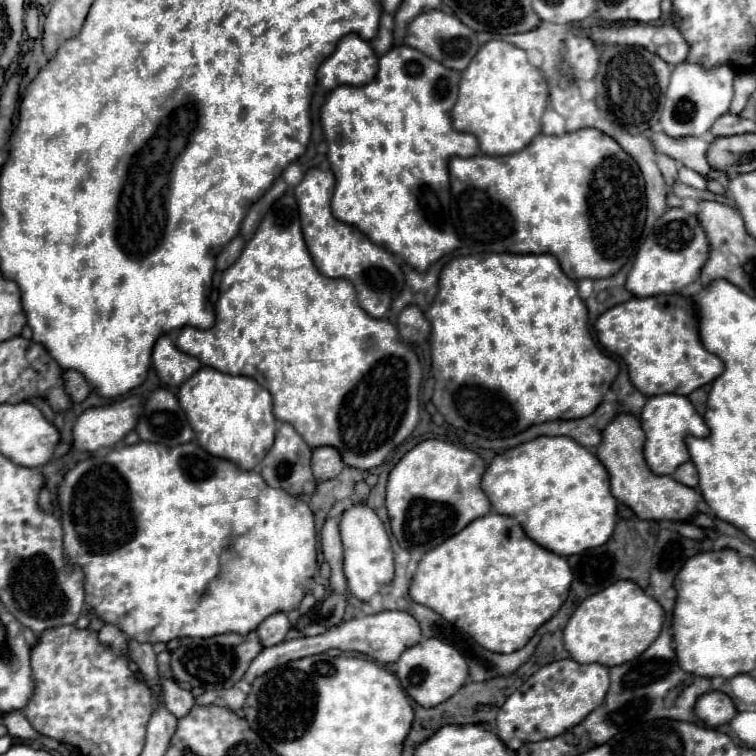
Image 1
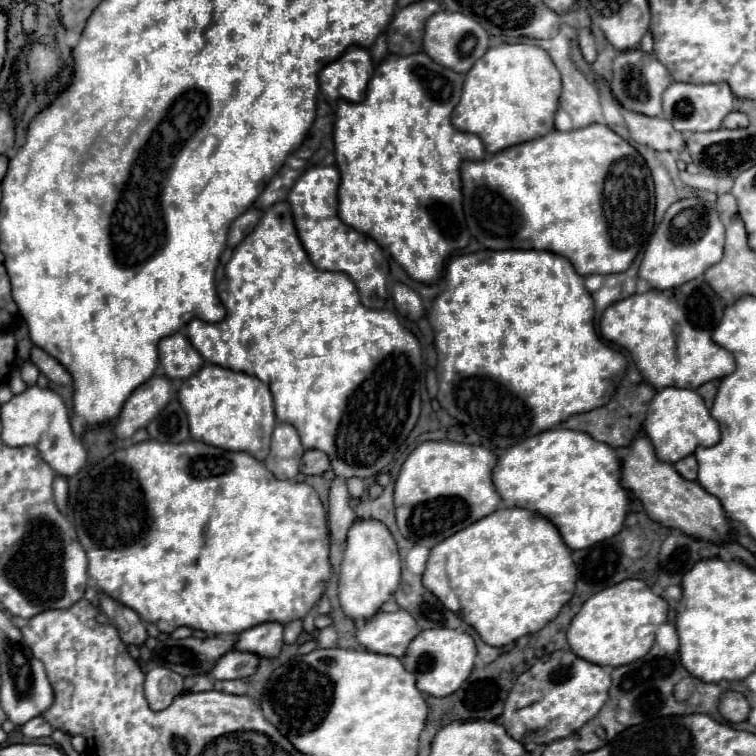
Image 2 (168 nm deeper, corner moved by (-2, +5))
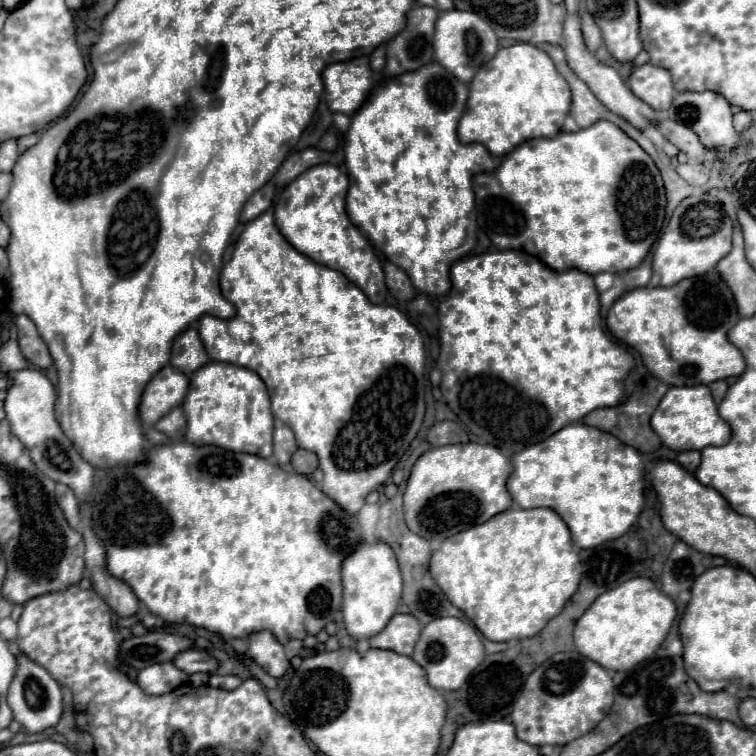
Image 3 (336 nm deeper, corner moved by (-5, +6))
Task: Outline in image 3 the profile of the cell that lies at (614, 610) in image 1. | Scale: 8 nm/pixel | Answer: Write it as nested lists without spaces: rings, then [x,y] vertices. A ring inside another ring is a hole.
[[[634,577],[616,589],[600,595],[590,609],[578,619],[574,629],[574,645],[580,655],[600,663],[610,671],[628,671],[646,661],[666,639],[676,619],[674,601],[656,589],[654,581]]]

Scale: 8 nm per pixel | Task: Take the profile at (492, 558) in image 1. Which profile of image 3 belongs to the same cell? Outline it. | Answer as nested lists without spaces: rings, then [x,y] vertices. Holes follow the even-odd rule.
[[[508,509],[494,515],[490,521],[470,527],[446,539],[438,551],[432,553],[430,573],[436,585],[444,591],[452,605],[472,615],[478,631],[490,641],[510,641],[534,637],[552,617],[556,617],[566,601],[576,593],[582,563],[570,539],[568,525],[552,509]]]

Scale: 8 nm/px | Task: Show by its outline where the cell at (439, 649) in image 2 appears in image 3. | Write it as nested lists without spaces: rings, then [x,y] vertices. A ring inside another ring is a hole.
[[[440,617],[436,621],[430,621],[422,629],[412,659],[416,659],[416,663],[420,663],[426,669],[432,687],[440,691],[454,691],[464,685],[468,675],[484,661],[484,655],[486,653],[478,637],[478,631],[470,623],[458,617]]]

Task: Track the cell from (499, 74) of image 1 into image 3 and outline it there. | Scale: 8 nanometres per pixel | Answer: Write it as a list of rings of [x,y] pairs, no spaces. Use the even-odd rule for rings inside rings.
[[[516,43],[512,47],[500,49],[494,59],[484,63],[476,77],[472,79],[468,107],[458,123],[458,139],[468,143],[482,143],[492,155],[504,157],[516,145],[536,137],[556,137],[564,125],[564,117],[570,111],[570,87],[564,77],[556,71],[552,59],[530,43]]]

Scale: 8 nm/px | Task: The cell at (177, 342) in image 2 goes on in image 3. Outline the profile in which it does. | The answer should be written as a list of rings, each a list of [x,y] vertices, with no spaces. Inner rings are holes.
[[[188,329],[184,331],[176,341],[174,341],[174,347],[172,347],[172,367],[184,371],[184,373],[192,373],[196,369],[200,369],[202,365],[206,365],[210,359],[208,359],[208,353],[198,337],[198,331],[196,329]]]

